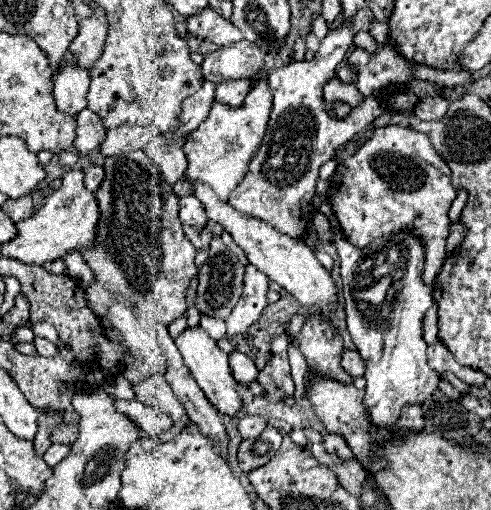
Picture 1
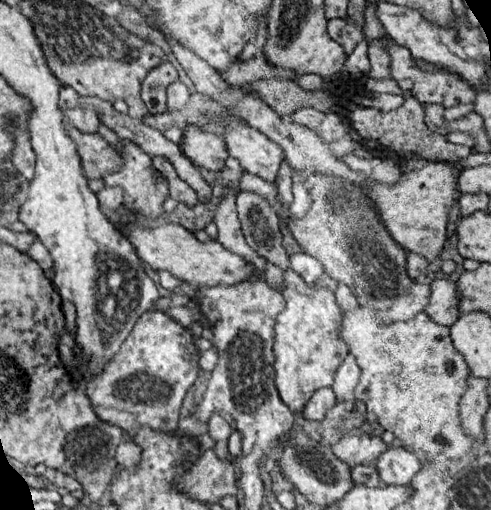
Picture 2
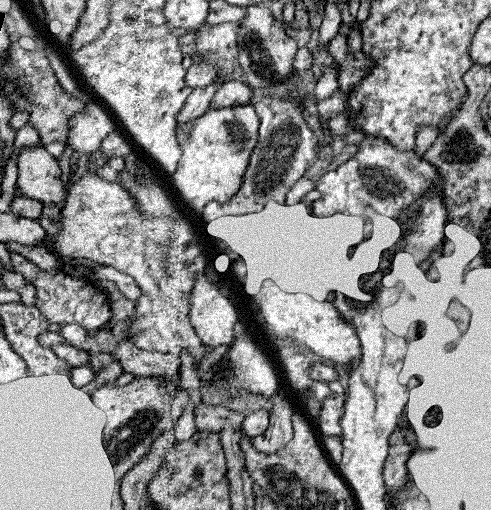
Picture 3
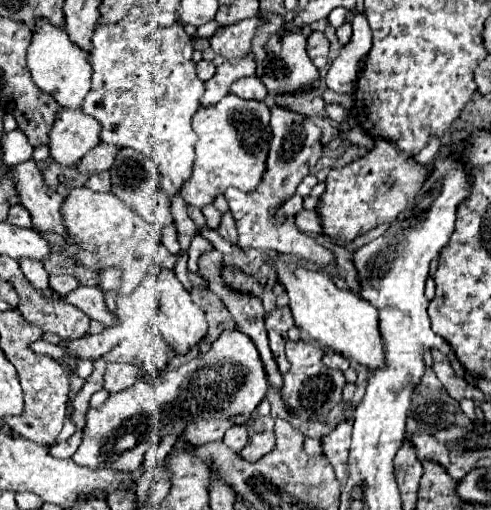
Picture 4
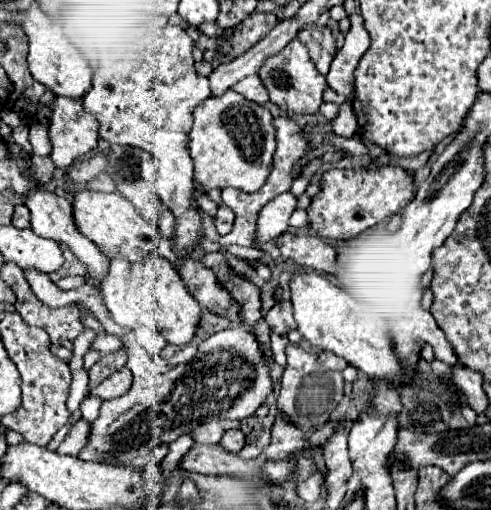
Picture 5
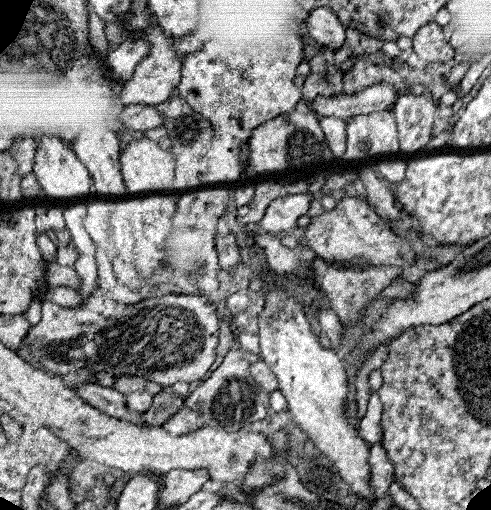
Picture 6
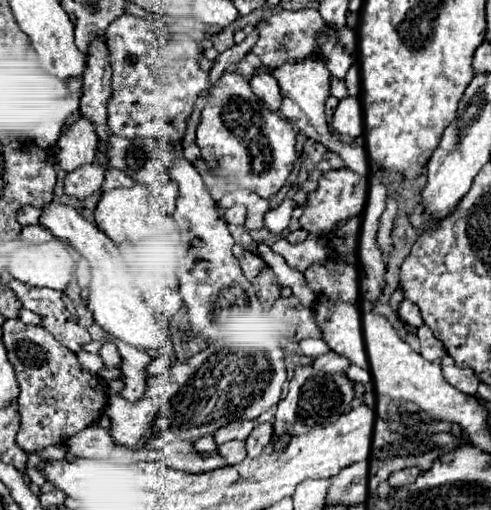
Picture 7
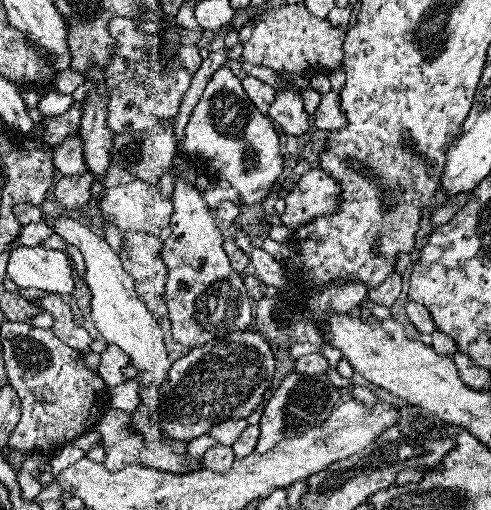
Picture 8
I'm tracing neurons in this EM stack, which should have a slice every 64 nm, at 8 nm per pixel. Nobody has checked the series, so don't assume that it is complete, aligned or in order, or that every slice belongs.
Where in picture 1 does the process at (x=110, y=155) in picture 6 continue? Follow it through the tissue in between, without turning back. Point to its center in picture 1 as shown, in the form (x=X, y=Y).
(x=16, y=171)

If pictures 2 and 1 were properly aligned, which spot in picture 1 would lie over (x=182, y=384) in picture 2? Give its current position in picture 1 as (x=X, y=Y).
(x=355, y=162)

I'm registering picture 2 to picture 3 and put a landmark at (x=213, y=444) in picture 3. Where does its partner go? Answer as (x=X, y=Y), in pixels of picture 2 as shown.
(x=210, y=53)

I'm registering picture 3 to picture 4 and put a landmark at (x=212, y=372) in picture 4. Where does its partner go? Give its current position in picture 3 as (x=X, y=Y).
(x=235, y=357)

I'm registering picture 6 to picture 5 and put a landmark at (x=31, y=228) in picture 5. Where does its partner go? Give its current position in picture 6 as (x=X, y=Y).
(x=72, y=145)

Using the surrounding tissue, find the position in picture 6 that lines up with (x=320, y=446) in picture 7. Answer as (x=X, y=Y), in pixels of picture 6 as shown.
(x=211, y=445)

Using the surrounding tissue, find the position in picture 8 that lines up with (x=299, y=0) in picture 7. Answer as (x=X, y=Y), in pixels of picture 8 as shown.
(x=287, y=0)

